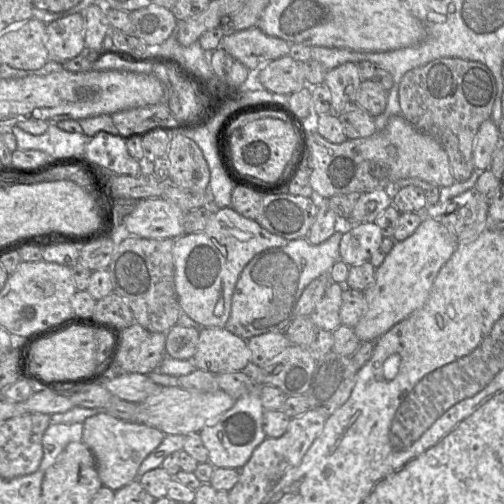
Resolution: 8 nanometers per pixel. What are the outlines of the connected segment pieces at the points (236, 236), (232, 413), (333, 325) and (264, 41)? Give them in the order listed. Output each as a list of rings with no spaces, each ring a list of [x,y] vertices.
[[[232,207],[211,213],[203,231],[174,239],[175,291],[180,308],[201,327],[225,327],[234,288],[244,267],[258,253],[283,246],[288,241],[270,233],[256,220],[240,215]]]
[[[260,387],[257,391],[241,396],[235,401],[234,406],[224,412],[217,419],[207,424],[200,432],[200,437],[206,449],[208,450],[209,463],[214,468],[230,468],[240,470],[250,459],[253,451],[266,439],[263,430],[264,407],[260,396]]]
[[[335,282],[330,283],[322,299],[317,303],[309,318],[316,327],[333,332],[341,325],[340,306],[342,303],[342,287]]]
[[[258,26],[227,32],[220,47],[241,62],[250,71],[288,55],[290,43],[265,34]]]

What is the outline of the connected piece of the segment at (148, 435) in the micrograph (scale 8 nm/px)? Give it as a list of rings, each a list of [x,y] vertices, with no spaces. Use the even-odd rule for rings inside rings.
[[[100,411],[83,422],[82,442],[89,447],[95,457],[102,485],[116,491],[137,479],[139,466],[160,445],[164,436],[165,434],[155,427],[128,422]]]

